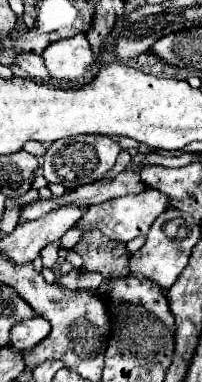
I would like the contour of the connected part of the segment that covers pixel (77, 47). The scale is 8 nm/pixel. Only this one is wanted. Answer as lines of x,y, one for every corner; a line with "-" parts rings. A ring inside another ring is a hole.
82,33
48,45
42,57
50,75
62,83
78,83
80,79
86,79
96,61
86,35

